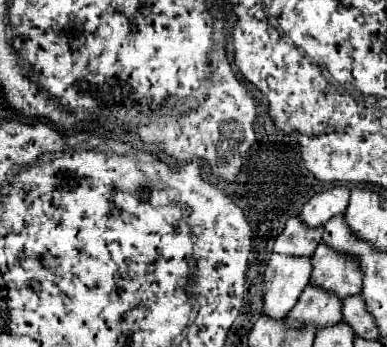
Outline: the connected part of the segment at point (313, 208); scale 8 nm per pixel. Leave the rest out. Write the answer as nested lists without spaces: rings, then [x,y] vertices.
[[[330,188],[312,196],[310,202],[300,212],[302,224],[306,224],[308,228],[318,228],[326,224],[332,216],[338,216],[346,210],[348,198],[350,198],[348,188]]]

